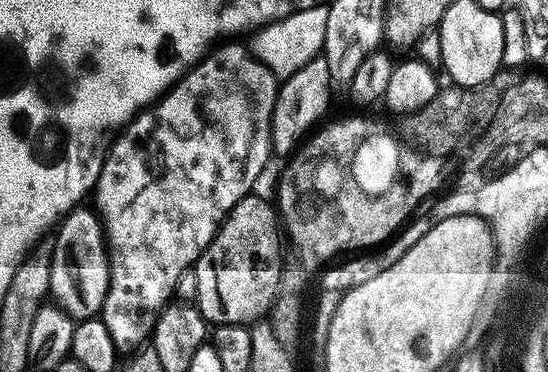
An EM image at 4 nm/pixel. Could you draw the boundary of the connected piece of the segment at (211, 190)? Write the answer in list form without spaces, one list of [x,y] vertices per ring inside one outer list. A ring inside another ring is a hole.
[[[236,44],[217,45],[211,53],[201,58],[167,94],[155,104],[141,110],[127,126],[123,127],[118,134],[120,139],[113,146],[111,143],[107,147],[104,167],[100,169],[100,178],[96,181],[94,199],[96,198],[95,209],[98,211],[98,218],[104,228],[108,256],[108,294],[104,297],[102,321],[106,324],[110,332],[110,340],[114,340],[117,351],[135,352],[149,341],[160,311],[169,305],[170,299],[176,293],[178,276],[182,276],[182,272],[195,267],[196,261],[200,259],[200,253],[208,247],[210,240],[216,235],[217,228],[228,215],[228,211],[234,208],[234,204],[238,204],[238,200],[253,193],[255,186],[252,185],[259,180],[264,165],[267,164],[268,158],[270,159],[272,109],[276,103],[278,79],[275,74],[271,74],[265,66],[252,57],[247,45],[232,45]]]

